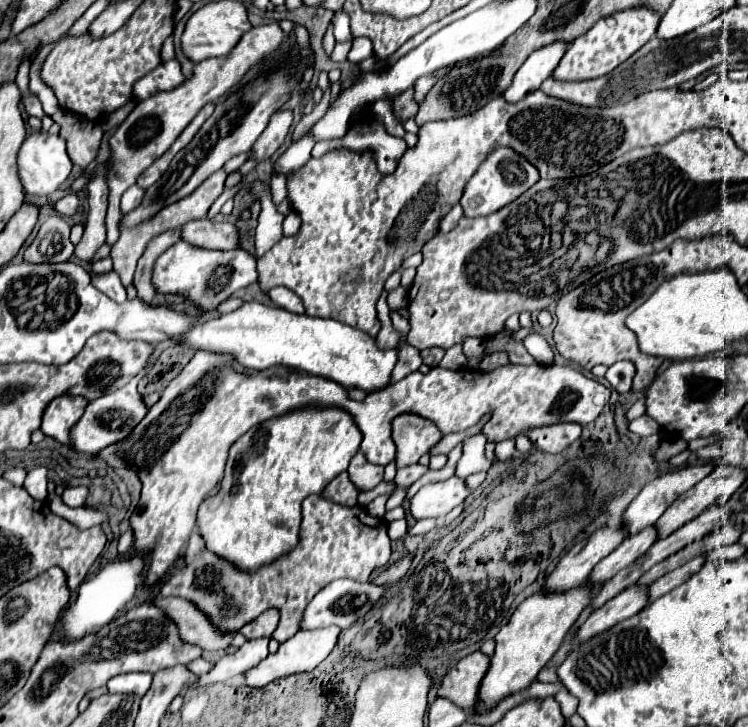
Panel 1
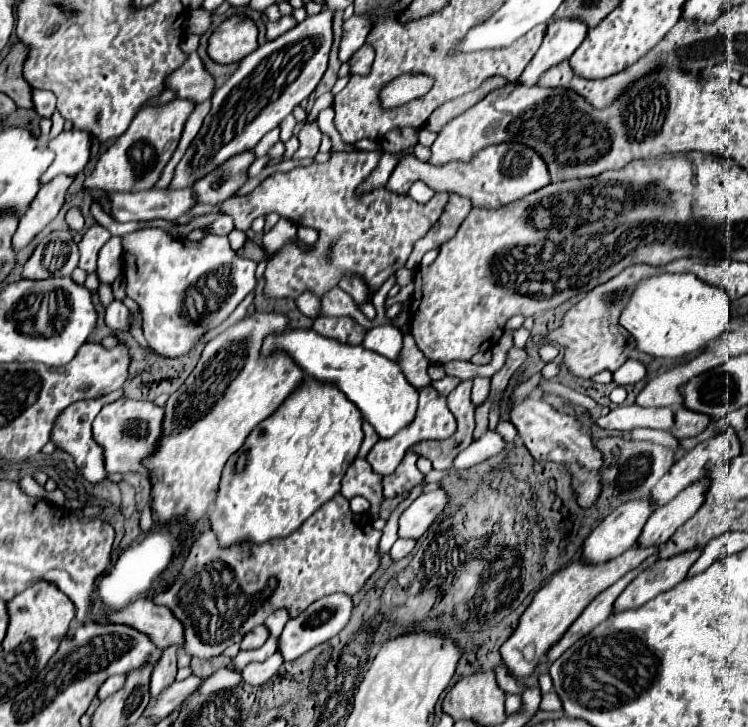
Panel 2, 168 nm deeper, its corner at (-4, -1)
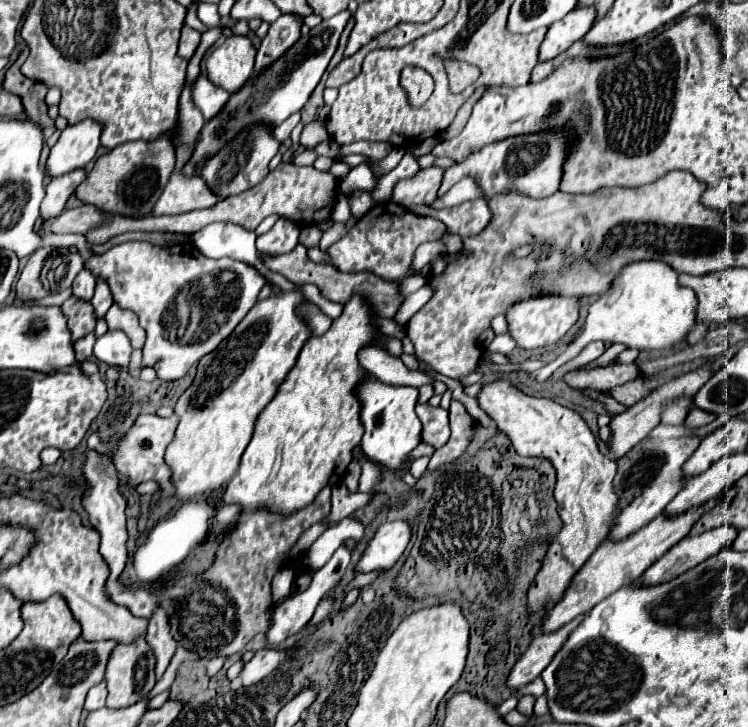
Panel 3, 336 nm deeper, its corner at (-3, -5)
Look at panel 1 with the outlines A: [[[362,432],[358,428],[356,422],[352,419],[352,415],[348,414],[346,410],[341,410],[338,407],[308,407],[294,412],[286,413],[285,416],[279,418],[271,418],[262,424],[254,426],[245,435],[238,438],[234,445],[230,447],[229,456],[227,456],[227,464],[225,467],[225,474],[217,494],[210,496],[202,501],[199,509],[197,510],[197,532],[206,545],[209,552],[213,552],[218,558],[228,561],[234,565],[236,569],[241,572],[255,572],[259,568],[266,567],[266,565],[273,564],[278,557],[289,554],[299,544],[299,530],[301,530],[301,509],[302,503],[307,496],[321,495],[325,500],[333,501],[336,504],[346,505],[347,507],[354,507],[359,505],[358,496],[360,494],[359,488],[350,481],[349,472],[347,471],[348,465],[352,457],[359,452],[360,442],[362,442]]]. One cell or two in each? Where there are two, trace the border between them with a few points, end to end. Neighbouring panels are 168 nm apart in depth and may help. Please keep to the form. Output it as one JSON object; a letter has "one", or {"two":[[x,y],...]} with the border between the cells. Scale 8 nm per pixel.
{"A":{"two":[[346,471],[344,470],[339,473],[323,489],[321,494]]}}

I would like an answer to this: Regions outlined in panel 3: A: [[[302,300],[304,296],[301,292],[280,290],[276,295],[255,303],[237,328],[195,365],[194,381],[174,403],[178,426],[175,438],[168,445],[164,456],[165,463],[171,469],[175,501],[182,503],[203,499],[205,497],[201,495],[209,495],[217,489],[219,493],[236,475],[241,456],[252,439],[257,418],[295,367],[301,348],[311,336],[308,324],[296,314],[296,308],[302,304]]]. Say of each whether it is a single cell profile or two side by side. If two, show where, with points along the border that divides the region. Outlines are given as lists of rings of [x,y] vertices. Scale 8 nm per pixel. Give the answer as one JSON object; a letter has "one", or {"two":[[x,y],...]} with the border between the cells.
{"A":"one"}

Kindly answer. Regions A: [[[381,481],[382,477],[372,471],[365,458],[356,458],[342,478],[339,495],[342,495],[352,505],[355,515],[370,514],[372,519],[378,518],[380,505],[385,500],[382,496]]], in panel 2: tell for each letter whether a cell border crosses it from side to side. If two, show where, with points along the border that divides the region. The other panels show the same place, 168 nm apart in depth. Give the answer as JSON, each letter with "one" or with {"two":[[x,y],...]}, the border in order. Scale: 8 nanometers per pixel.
{"A":{"two":[[349,502],[356,495],[363,496],[370,504],[369,513]]}}

